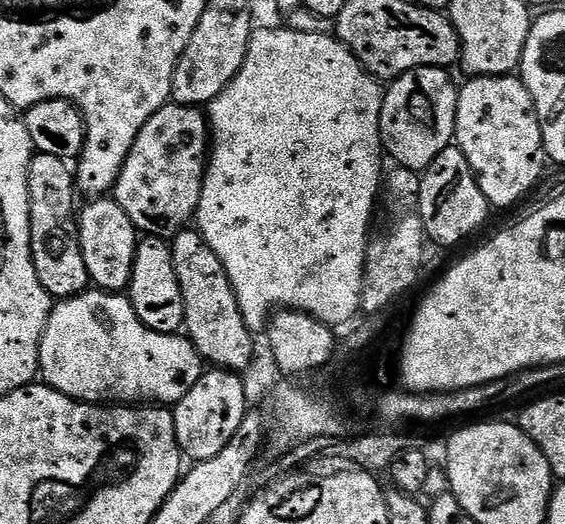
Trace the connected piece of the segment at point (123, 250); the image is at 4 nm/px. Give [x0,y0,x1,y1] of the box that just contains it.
[77,199,140,293]

